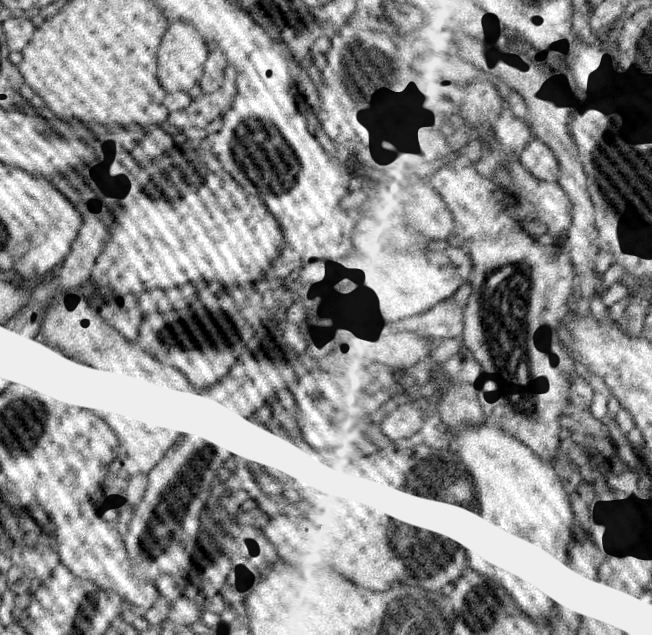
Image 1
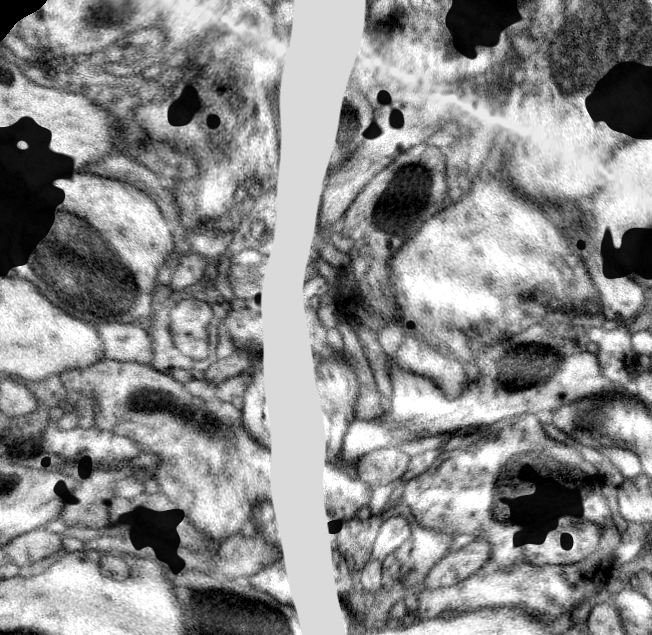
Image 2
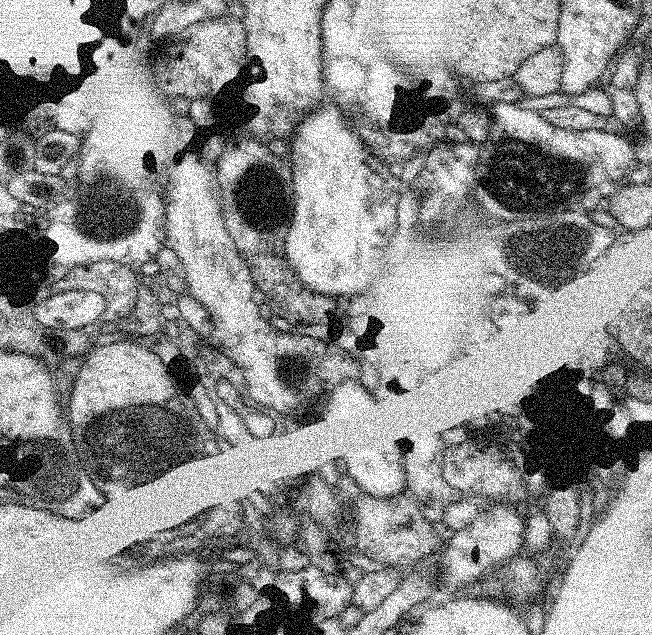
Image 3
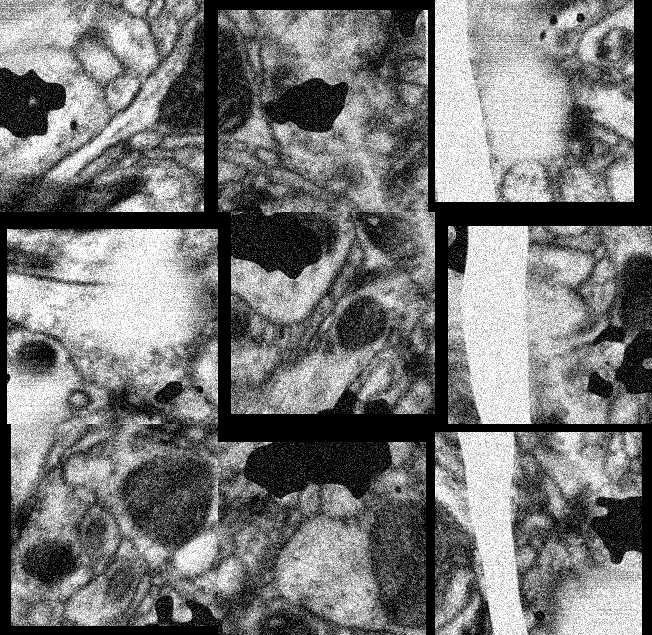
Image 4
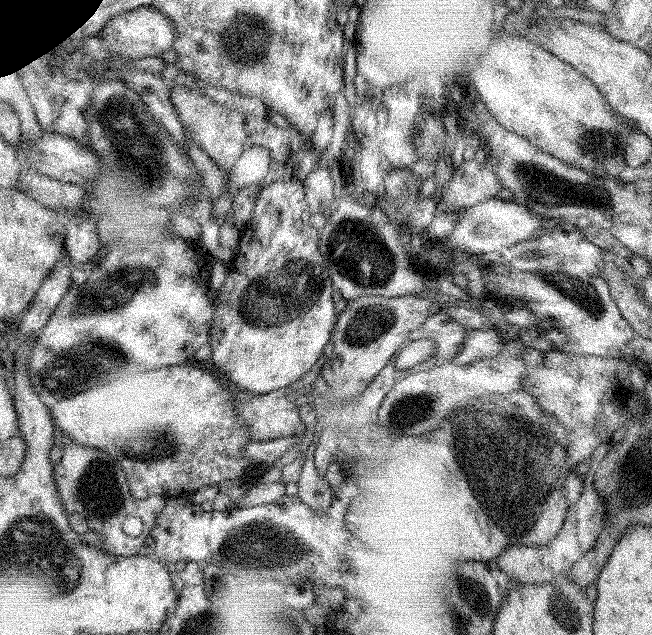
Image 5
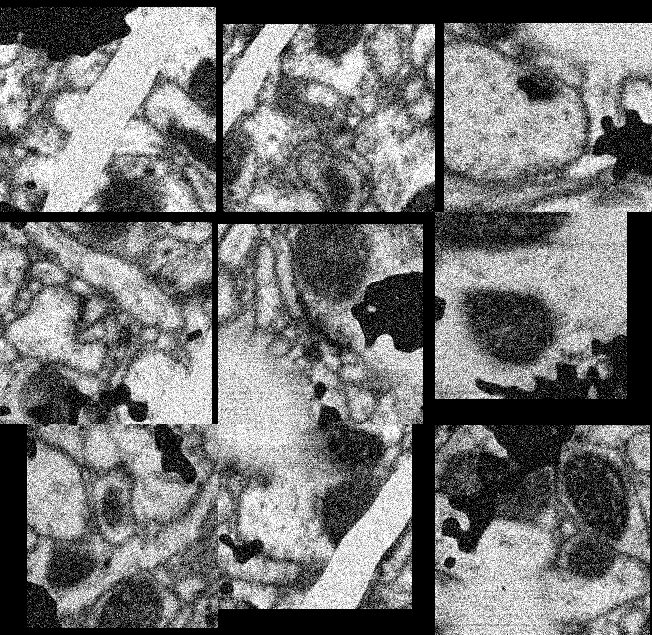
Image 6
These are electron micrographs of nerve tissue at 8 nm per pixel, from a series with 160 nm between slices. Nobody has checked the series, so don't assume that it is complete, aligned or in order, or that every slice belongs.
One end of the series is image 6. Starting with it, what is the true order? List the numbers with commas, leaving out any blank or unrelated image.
6, 5, 4, 3, 2, 1

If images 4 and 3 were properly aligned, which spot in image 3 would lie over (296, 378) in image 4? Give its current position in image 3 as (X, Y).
(234, 297)

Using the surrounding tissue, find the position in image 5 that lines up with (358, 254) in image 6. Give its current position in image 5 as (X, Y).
(274, 25)

